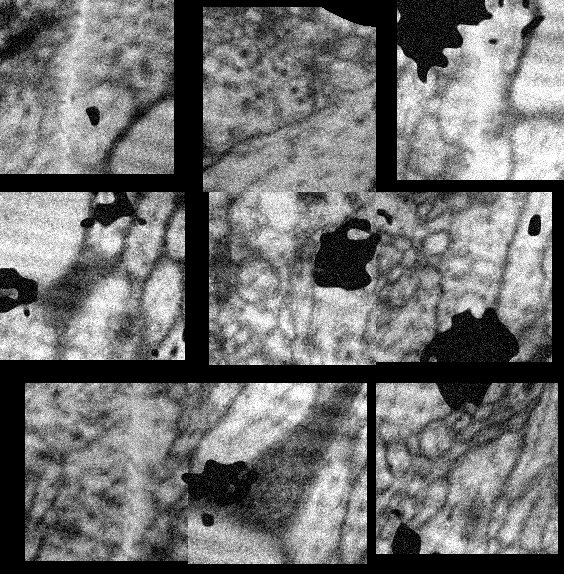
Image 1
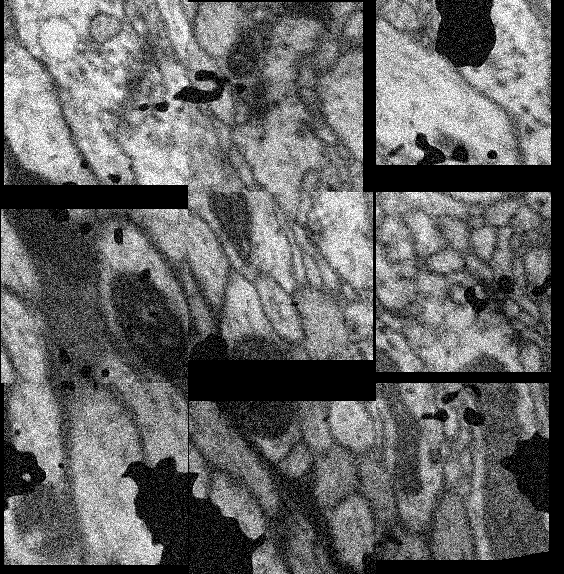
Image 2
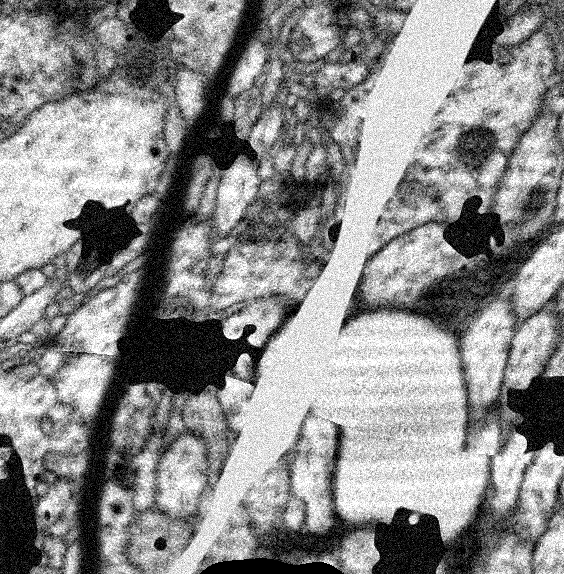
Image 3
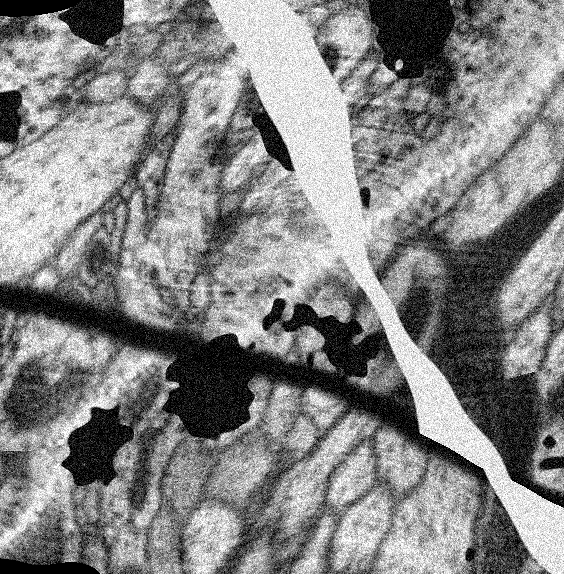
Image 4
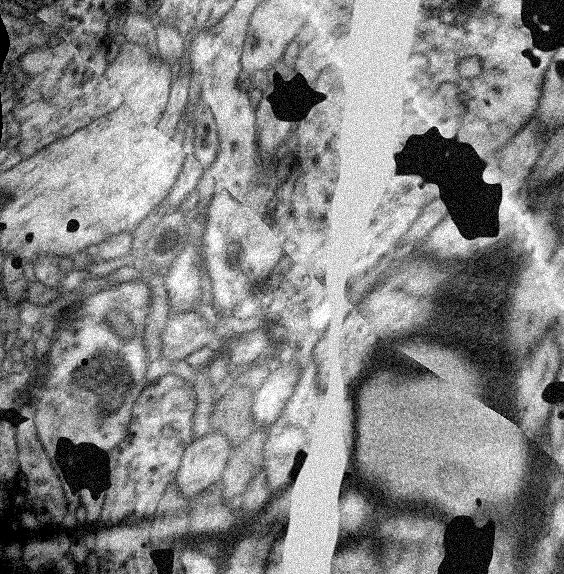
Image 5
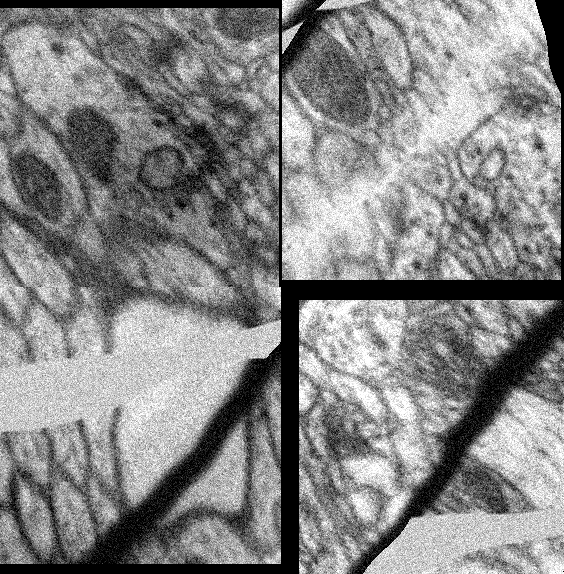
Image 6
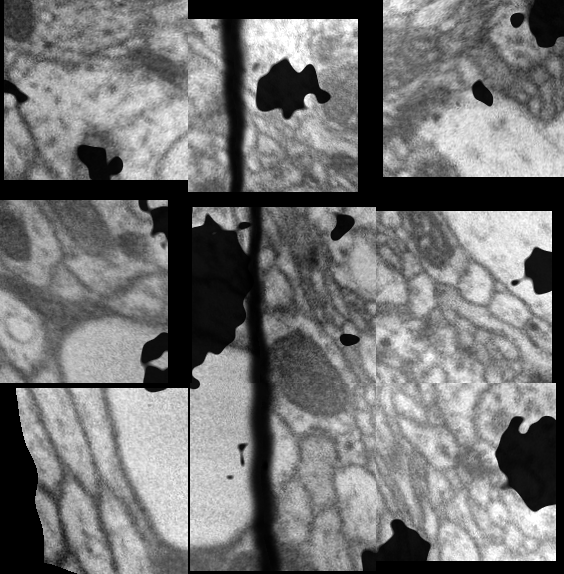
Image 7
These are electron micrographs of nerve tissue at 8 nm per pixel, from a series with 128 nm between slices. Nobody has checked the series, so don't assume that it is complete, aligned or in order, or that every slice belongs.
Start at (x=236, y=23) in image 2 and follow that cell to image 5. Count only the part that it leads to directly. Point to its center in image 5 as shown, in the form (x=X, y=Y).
(x=272, y=28)

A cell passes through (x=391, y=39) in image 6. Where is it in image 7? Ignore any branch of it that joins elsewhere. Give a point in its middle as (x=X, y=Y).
(x=375, y=360)

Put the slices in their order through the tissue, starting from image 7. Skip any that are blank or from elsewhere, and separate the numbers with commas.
7, 6, 3, 1, 5, 4, 2

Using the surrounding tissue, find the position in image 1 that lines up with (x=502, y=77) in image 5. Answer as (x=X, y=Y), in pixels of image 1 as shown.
(x=470, y=248)

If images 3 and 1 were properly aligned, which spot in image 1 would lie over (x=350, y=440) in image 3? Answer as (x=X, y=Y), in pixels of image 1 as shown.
(x=535, y=43)

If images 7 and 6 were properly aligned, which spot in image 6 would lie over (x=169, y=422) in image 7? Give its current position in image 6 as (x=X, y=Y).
(x=163, y=445)

